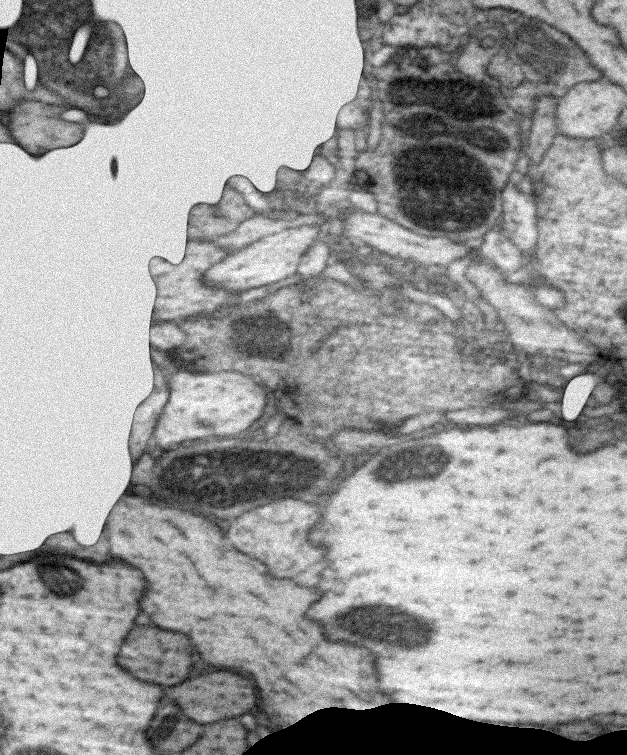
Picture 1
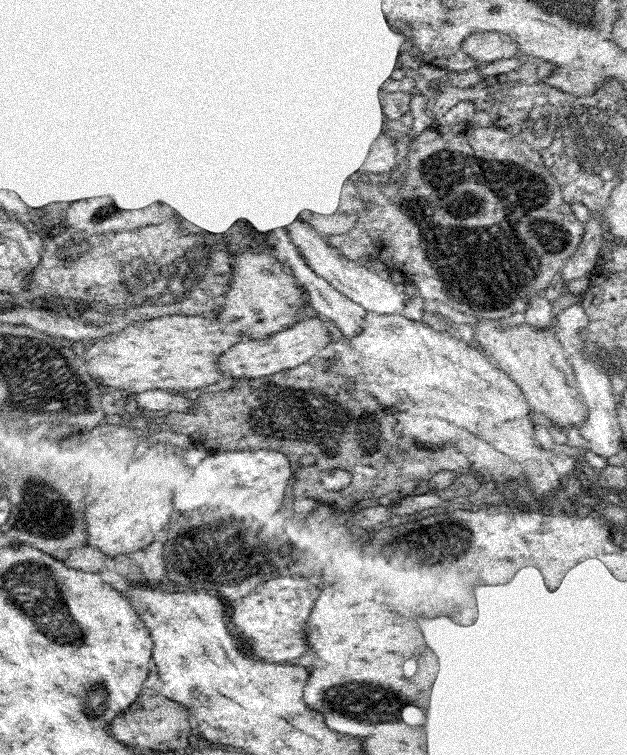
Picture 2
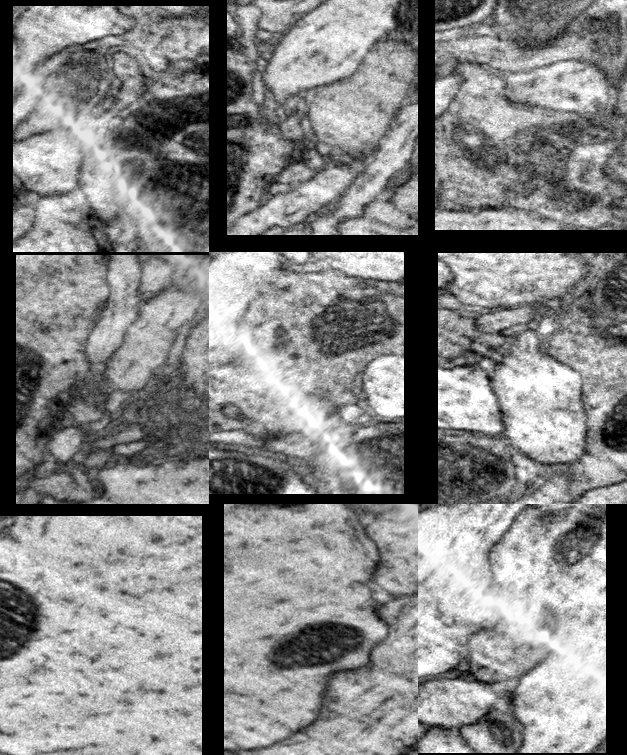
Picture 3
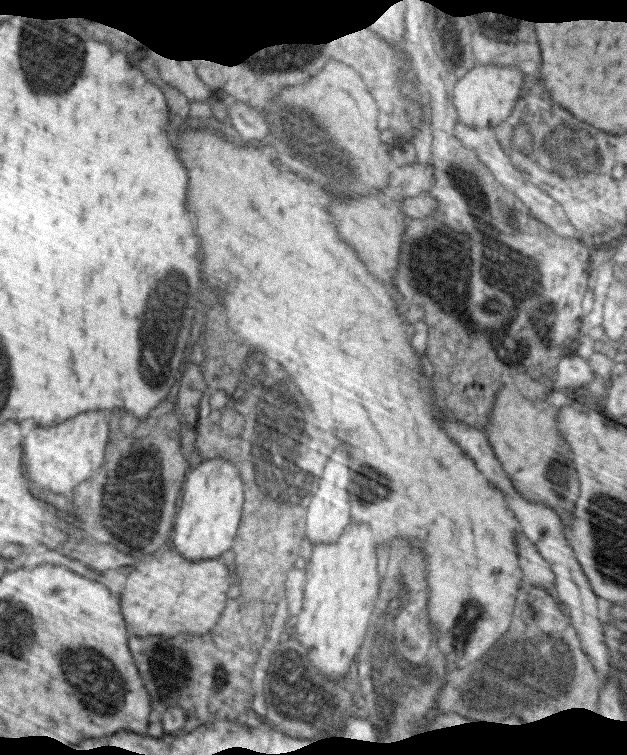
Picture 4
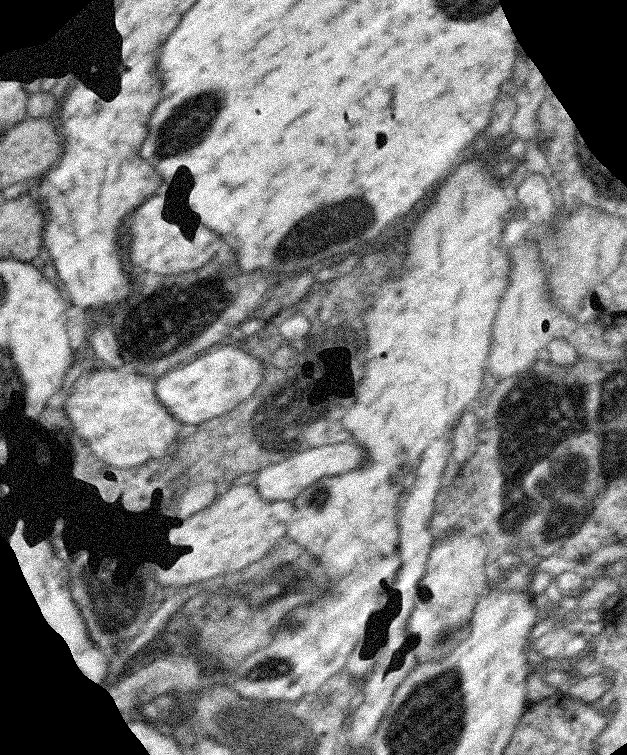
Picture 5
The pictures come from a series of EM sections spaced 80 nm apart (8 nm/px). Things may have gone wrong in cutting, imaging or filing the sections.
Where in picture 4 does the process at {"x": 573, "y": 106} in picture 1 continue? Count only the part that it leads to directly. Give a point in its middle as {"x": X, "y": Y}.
{"x": 483, "y": 98}

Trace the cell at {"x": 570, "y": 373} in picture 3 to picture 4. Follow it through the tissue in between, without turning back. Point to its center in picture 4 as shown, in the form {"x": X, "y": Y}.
{"x": 167, "y": 597}

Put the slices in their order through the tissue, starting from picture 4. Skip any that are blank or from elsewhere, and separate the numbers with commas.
4, 5, 2, 3, 1

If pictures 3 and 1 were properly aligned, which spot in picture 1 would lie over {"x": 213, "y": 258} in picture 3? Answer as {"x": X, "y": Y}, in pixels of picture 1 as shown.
{"x": 390, "y": 256}

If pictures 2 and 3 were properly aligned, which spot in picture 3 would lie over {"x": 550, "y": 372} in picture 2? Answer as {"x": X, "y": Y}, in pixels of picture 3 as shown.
{"x": 147, "y": 323}

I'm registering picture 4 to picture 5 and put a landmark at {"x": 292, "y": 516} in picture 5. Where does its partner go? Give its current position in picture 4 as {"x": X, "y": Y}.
{"x": 366, "y": 516}

